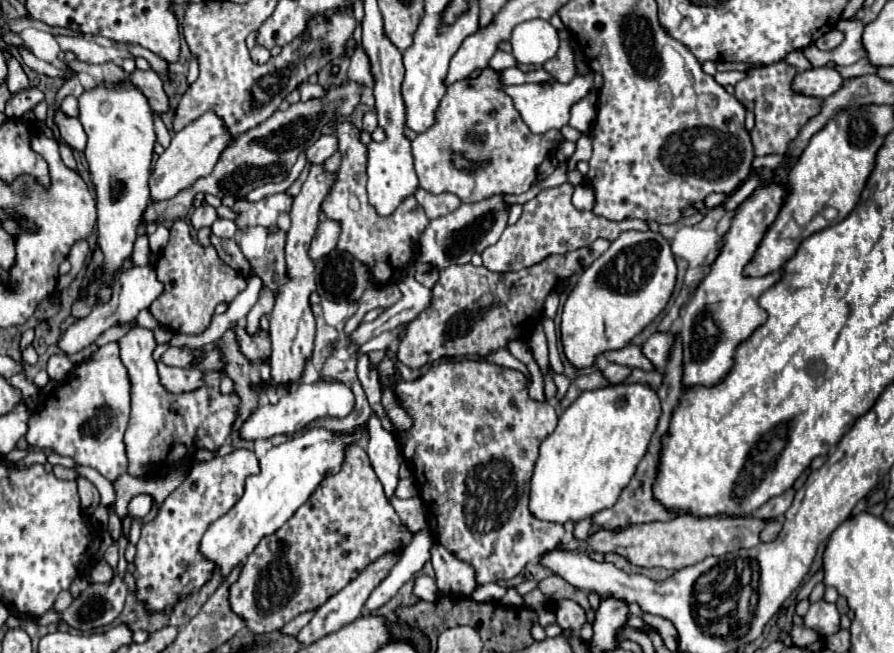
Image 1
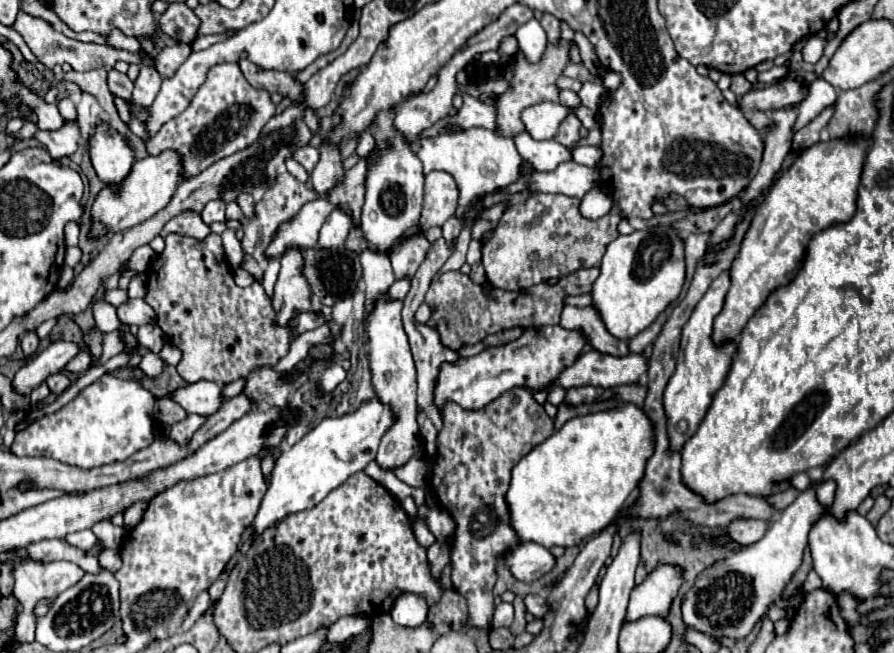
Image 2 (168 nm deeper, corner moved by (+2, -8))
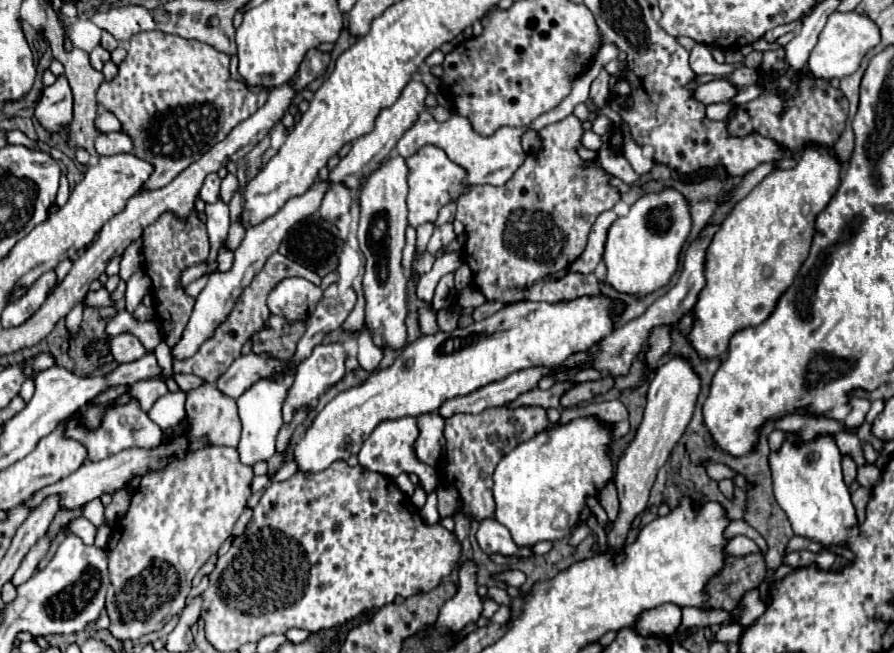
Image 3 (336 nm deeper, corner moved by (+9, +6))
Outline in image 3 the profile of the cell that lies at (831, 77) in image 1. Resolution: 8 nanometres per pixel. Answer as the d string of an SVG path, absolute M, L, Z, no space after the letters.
M714 79L710 83L704 83L704 85L698 85L696 91L694 91L694 97L698 97L698 101L710 105L710 103L730 103L732 97L738 95L738 87L728 81L728 79Z

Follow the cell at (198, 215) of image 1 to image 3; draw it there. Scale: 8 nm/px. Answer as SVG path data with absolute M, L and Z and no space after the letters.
M216 173L206 177L202 191L200 191L200 199L204 203L216 203L220 199L220 177Z

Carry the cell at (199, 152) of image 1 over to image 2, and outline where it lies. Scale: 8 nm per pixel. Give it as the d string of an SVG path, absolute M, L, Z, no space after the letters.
M163 151L157 157L145 157L133 163L133 171L129 175L113 185L105 185L91 207L91 229L89 237L97 239L105 233L123 231L129 227L135 227L143 223L145 219L151 219L157 211L161 211L169 199L175 193L175 187L181 183L181 157L175 151Z

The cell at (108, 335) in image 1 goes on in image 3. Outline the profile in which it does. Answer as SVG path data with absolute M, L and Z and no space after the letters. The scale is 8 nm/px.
M40 353L40 355L34 359L32 369L34 369L34 373L38 373L38 369L48 369L48 367L52 367L54 363L56 363L56 357L54 357L52 353Z

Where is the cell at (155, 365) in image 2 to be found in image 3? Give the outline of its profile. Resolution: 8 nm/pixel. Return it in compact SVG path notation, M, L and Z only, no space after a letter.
M122 333L110 339L110 353L118 363L132 363L138 361L146 353L146 349L138 337L134 337L132 333Z

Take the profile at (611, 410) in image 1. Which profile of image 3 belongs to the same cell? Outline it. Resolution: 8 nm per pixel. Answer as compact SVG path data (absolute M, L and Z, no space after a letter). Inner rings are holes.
M578 417L566 425L554 425L552 429L540 431L500 459L492 487L496 501L494 519L508 527L516 545L532 547L538 541L568 537L586 507L586 497L596 497L596 493L614 479L614 467L608 453L614 439L612 431L614 427L598 417ZM558 511L570 515L566 531L556 531L552 527Z

